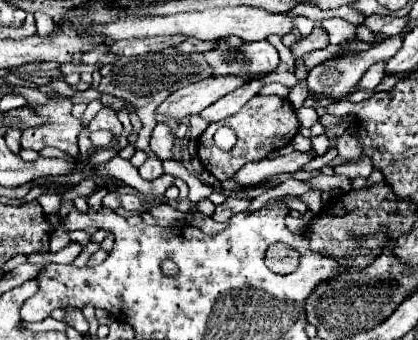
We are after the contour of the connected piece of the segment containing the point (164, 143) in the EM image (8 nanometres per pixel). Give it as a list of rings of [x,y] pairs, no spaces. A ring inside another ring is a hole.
[[[157,123],[151,133],[151,149],[159,159],[171,159],[171,147],[173,147],[173,133],[167,125]]]

